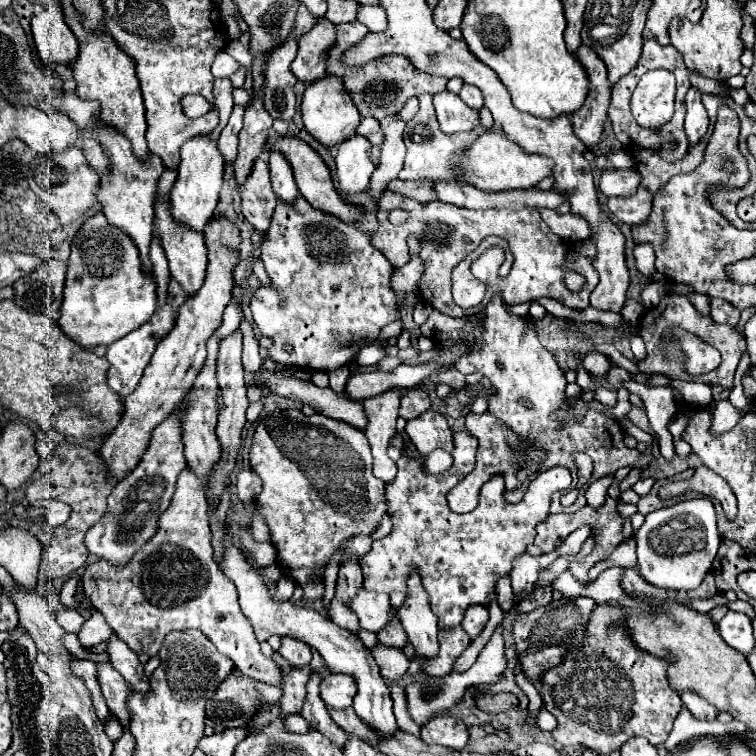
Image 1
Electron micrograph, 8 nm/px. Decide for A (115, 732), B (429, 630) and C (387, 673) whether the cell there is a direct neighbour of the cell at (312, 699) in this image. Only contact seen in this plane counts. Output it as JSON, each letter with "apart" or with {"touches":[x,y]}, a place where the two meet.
{"A":"apart","B":"apart","C":"apart"}

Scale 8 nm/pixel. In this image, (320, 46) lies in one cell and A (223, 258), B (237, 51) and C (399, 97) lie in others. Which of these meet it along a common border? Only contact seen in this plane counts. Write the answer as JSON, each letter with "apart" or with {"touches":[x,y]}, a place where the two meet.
{"A":"apart","B":"apart","C":{"touches":[329,48]}}

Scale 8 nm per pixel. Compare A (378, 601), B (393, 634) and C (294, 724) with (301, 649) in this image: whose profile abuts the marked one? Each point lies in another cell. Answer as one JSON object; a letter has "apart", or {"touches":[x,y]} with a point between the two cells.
{"A":"apart","B":"apart","C":"apart"}

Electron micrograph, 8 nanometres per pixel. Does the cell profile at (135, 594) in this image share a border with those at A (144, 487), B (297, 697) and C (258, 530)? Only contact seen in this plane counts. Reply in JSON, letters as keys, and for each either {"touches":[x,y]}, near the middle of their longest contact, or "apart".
{"A":{"touches":[156,529]},"B":{"touches":[280,670]},"C":"apart"}

